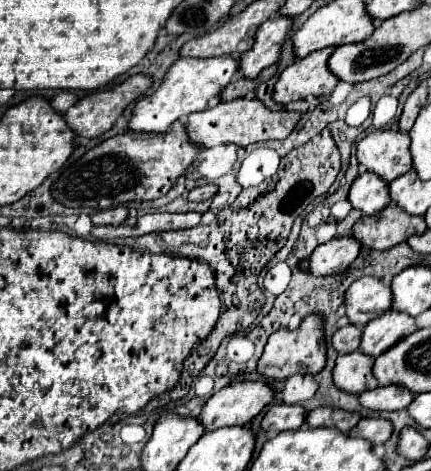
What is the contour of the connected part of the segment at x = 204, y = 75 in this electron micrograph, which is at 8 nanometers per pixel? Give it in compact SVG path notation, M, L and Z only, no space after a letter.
M221 55L221 57L181 57L173 63L173 67L167 71L165 81L159 85L159 89L145 99L139 99L133 109L131 129L133 131L167 131L177 119L187 117L195 111L205 111L209 105L209 99L219 95L231 79L237 75L239 61L233 55Z

